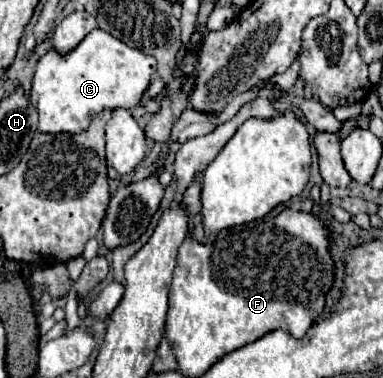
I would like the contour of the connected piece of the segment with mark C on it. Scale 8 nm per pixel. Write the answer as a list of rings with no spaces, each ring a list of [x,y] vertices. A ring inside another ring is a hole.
[[[95,28],[67,56],[49,50],[35,68],[31,102],[39,110],[39,132],[85,132],[91,118],[105,108],[135,108],[155,74],[157,60],[137,48],[127,46],[115,36]]]

